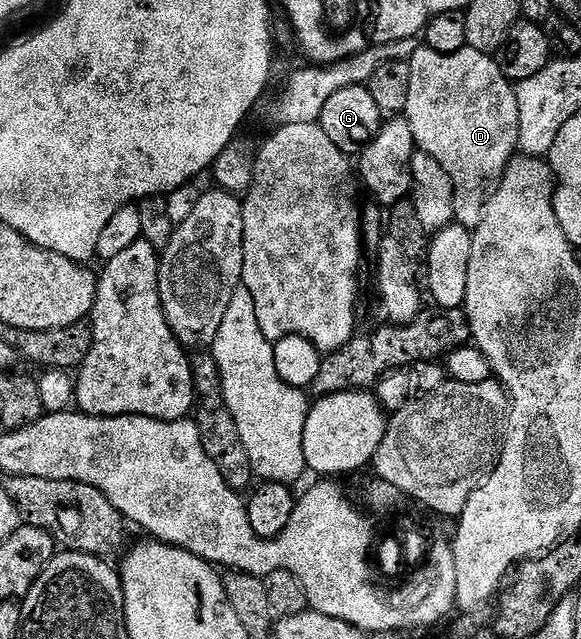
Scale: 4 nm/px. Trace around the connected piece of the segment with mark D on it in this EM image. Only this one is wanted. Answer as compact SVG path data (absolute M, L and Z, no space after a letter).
M421 45L414 52L414 56L408 59L407 63L410 68L410 100L406 100L403 117L407 118L410 124L410 132L414 132L417 151L434 156L434 160L438 160L438 164L442 164L442 168L446 168L446 176L450 176L452 187L456 193L456 222L467 230L473 231L478 224L482 224L484 209L491 202L496 189L500 187L500 178L504 175L505 168L512 161L520 145L518 140L518 96L516 95L516 87L502 72L502 68L496 63L493 55L484 54L480 50L471 48L443 54L442 52L434 52L426 45Z

